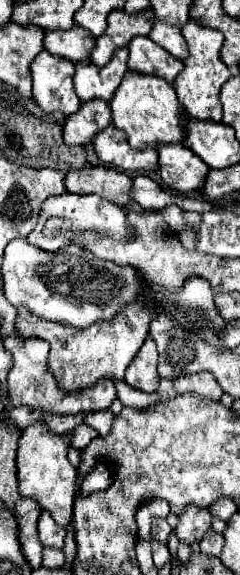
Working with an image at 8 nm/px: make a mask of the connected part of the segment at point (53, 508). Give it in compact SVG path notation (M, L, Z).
M36 423L30 429L22 431L16 453L16 469L18 469L18 493L22 497L30 497L38 501L42 511L48 511L52 519L60 527L68 527L72 519L72 501L74 501L74 479L76 467L66 459L66 449L70 439L66 435L54 435L46 429L46 425Z

